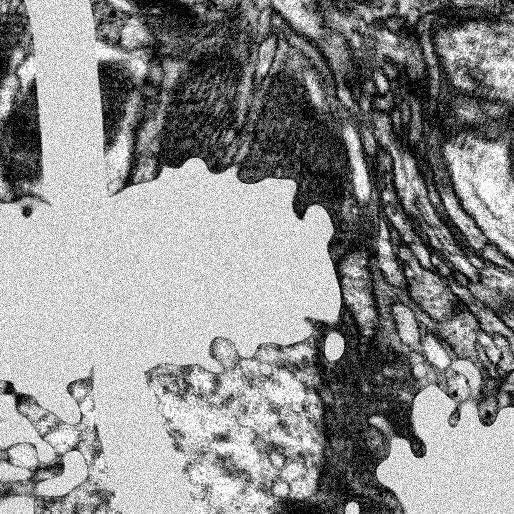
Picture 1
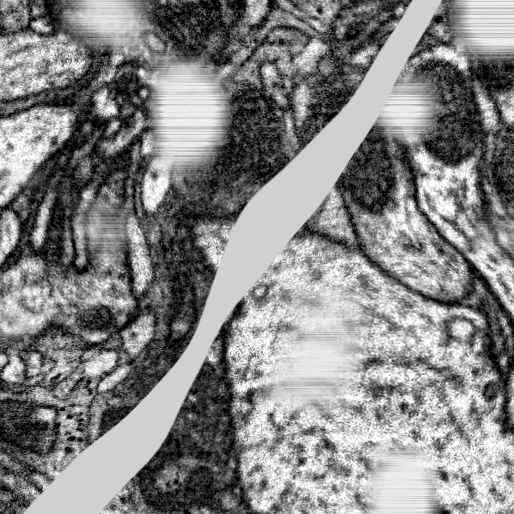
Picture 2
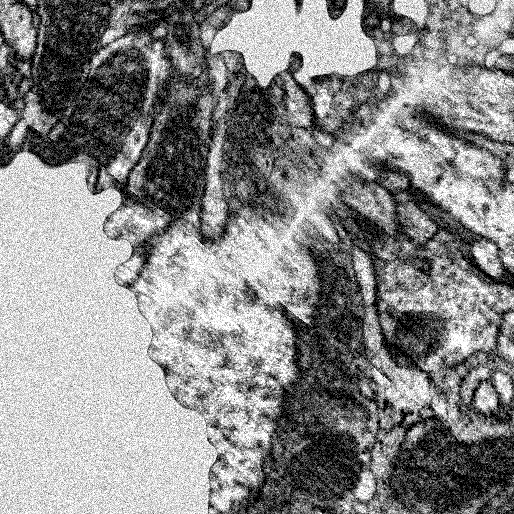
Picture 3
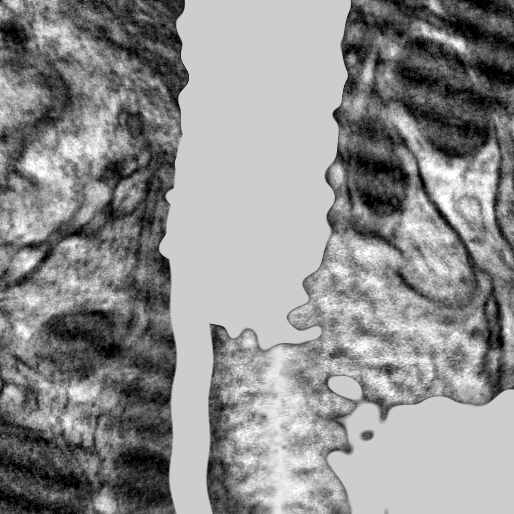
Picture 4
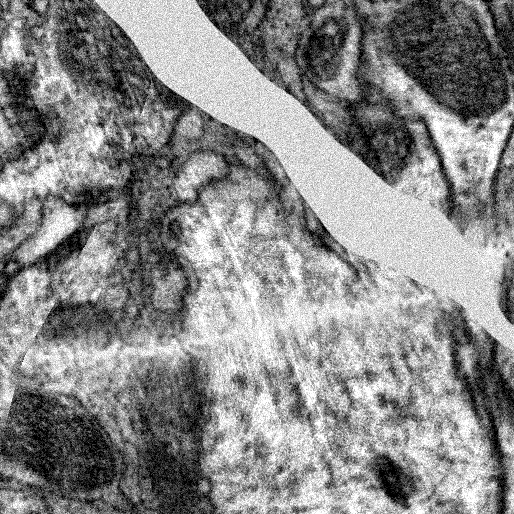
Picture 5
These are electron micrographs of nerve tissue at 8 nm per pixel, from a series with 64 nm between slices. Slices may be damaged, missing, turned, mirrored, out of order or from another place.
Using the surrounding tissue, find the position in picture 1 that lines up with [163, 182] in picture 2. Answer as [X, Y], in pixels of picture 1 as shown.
[355, 184]

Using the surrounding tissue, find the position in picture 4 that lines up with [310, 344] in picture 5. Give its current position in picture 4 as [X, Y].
[324, 343]

